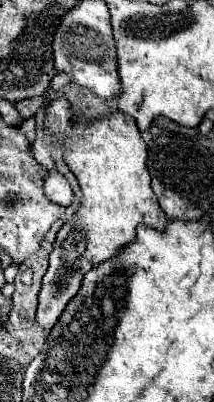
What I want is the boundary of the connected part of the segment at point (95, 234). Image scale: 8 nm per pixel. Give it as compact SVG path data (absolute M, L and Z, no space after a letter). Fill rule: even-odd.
M58 97L54 101L48 103L46 113L44 113L44 129L58 135L62 139L62 159L64 163L70 167L70 171L74 173L74 177L78 179L80 191L82 191L82 199L78 209L72 213L70 221L66 221L66 225L60 227L58 235L56 235L56 243L54 243L54 251L50 253L50 267L42 279L42 291L40 291L40 303L38 303L38 311L36 311L36 319L38 325L52 329L54 323L58 321L60 313L64 311L66 303L78 293L82 277L86 271L90 271L94 265L114 257L126 243L134 241L136 237L136 225L144 223L150 225L154 229L164 229L166 225L166 213L162 211L162 207L158 205L158 199L150 187L150 173L146 169L146 143L140 137L140 131L134 123L134 117L122 113L122 111L110 111L104 117L98 119L86 119L86 117L78 117L72 111L72 105L66 97Z

